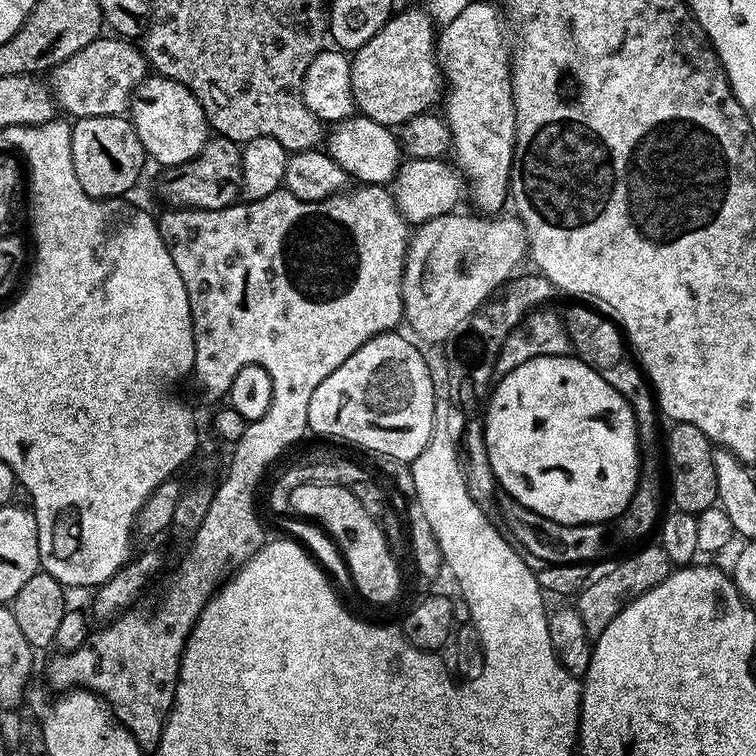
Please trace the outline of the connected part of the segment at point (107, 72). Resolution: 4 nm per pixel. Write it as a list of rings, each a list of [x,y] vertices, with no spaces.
[[[104,34],[90,42],[90,46],[82,46],[78,54],[70,54],[66,62],[52,69],[50,87],[59,111],[69,112],[64,114],[72,118],[125,115],[136,95],[137,86],[150,72],[150,65],[145,60],[143,51],[132,44],[135,43],[131,39]]]

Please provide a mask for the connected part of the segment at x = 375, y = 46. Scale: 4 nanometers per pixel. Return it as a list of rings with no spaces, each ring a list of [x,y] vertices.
[[[423,7],[408,8],[405,12],[397,11],[388,19],[386,26],[382,26],[382,30],[378,30],[378,34],[374,34],[370,42],[366,42],[366,46],[355,52],[351,61],[356,112],[374,122],[389,126],[402,125],[410,118],[429,111],[433,107],[431,104],[441,99],[442,73],[438,59],[438,32],[432,17]]]

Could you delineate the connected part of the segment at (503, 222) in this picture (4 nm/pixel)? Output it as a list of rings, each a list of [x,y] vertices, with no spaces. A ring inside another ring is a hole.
[[[459,211],[449,212],[447,216],[439,216],[419,225],[411,233],[408,257],[404,260],[404,320],[422,339],[436,345],[448,340],[450,334],[454,334],[454,330],[458,330],[458,326],[474,314],[474,310],[481,308],[496,289],[517,275],[519,268],[516,267],[526,260],[530,252],[528,231],[515,215],[496,214],[491,218],[482,214],[460,215]]]

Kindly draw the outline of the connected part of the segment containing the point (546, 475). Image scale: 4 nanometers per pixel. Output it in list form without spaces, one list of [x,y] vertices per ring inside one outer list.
[[[572,354],[534,358],[503,373],[487,400],[488,409],[485,407],[482,412],[486,454],[497,485],[505,488],[511,499],[559,524],[607,525],[608,520],[624,515],[642,471],[638,416],[628,405],[629,397],[614,390],[602,374]]]

